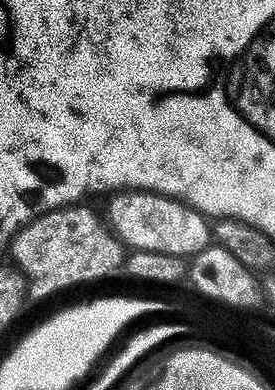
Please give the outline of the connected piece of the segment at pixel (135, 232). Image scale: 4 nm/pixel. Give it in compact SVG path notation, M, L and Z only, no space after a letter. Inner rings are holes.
M146 191L119 193L107 207L106 222L115 239L124 248L132 247L135 251L152 251L155 257L202 256L208 250L213 239L213 231L207 228L208 220L193 207L168 199L166 195L157 195ZM207 247L207 248L206 248Z

